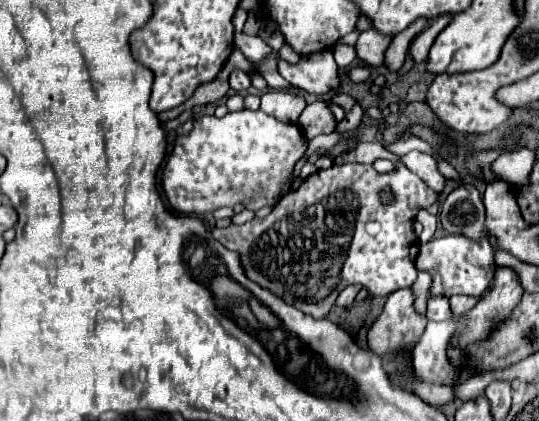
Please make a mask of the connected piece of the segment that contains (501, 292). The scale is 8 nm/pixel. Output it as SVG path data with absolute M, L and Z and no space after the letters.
M497 268L491 290L485 298L479 298L477 306L457 322L457 332L451 344L457 344L457 340L461 340L465 346L469 342L485 338L489 332L487 328L491 328L495 320L503 320L519 304L521 296L523 288L519 276L511 268Z

